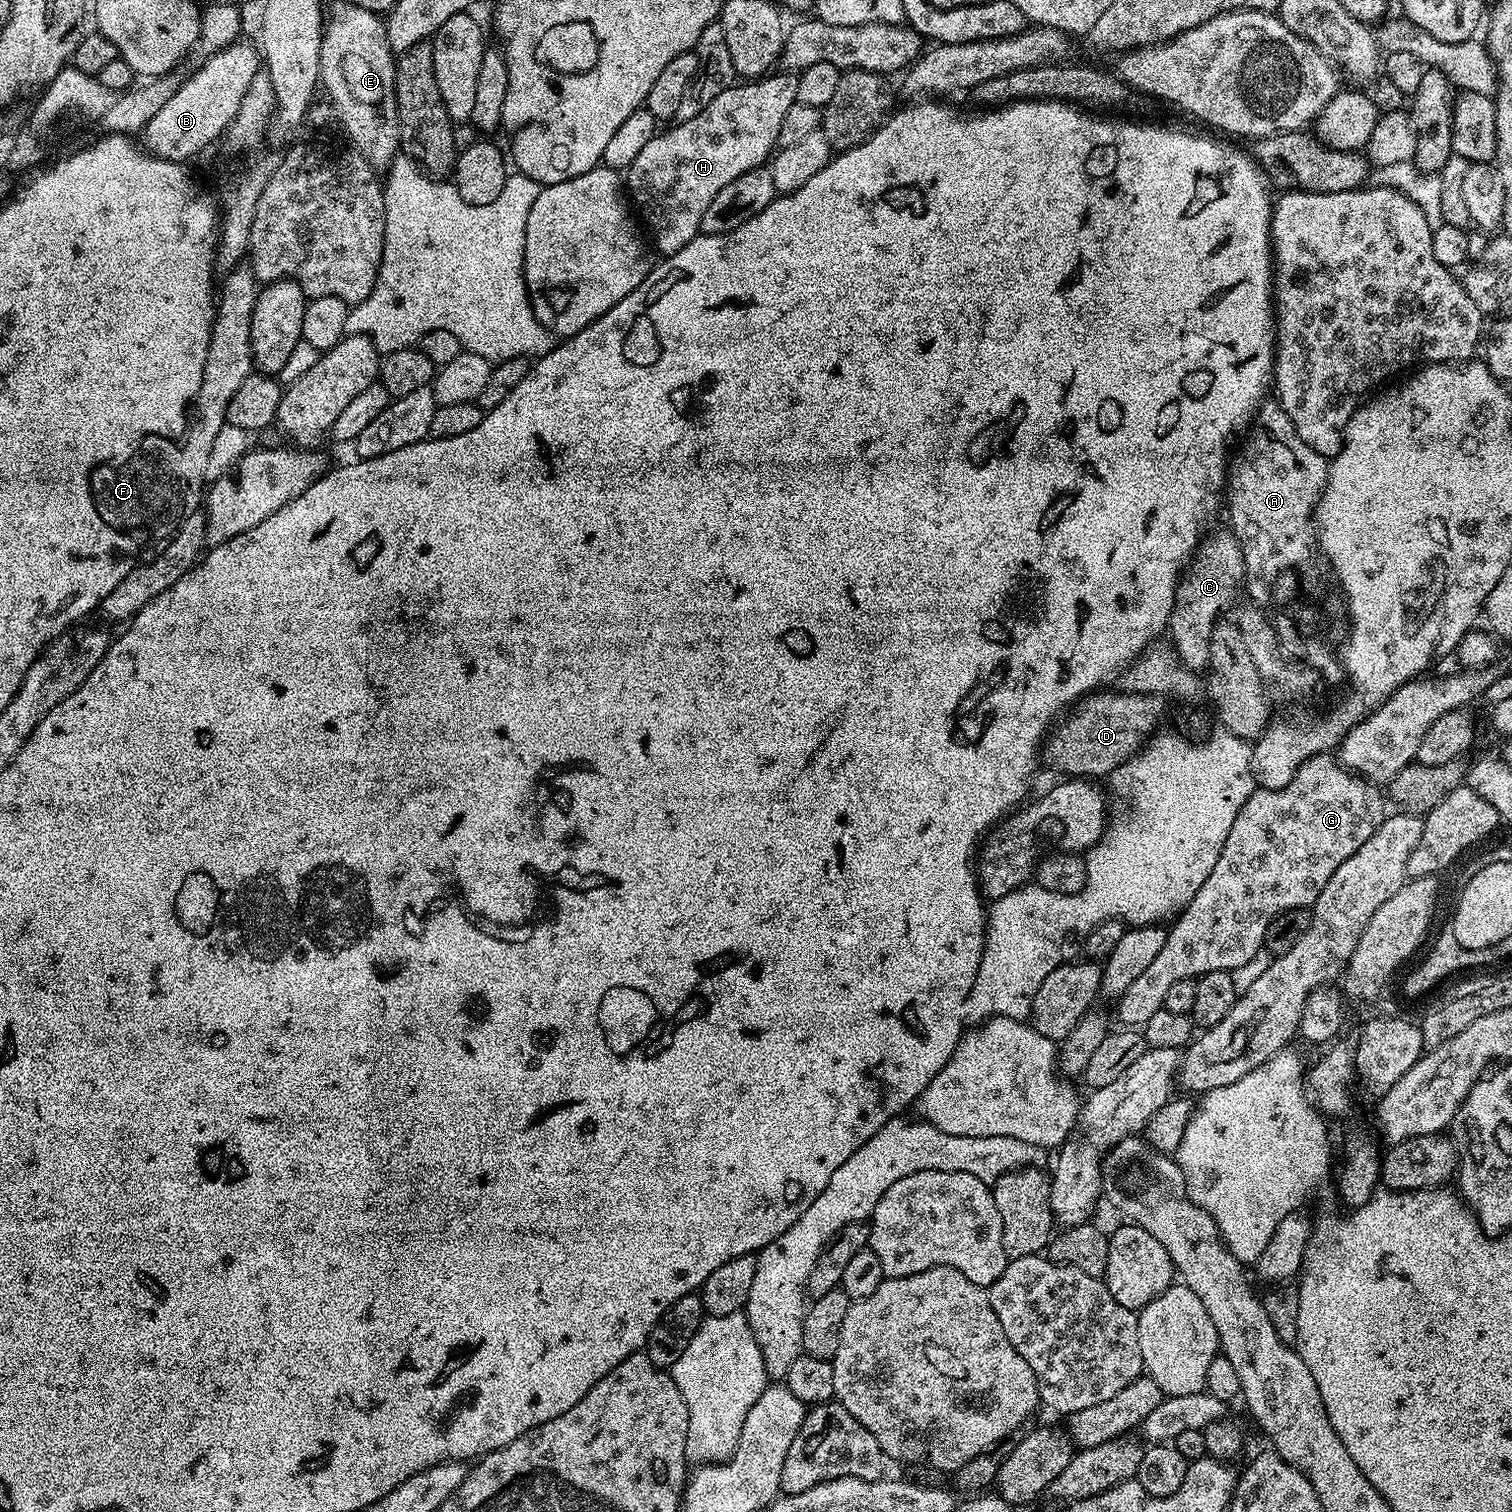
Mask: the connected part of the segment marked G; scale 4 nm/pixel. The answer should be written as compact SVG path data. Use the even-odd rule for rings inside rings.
M1332 754L1312 756L1297 770L1294 778L1286 786L1281 788L1257 787L1256 791L1250 794L1248 801L1240 808L1238 818L1234 820L1234 826L1230 826L1230 834L1226 834L1226 846L1222 846L1222 854L1218 854L1218 862L1214 862L1214 870L1210 870L1210 878L1206 878L1206 882L1202 882L1202 886L1196 891L1192 901L1184 907L1183 912L1175 917L1176 925L1167 929L1166 946L1162 946L1158 958L1154 958L1154 962L1150 962L1150 967L1131 984L1130 990L1126 990L1126 994L1120 996L1118 1007L1120 1007L1120 1020L1124 1023L1121 1025L1142 1026L1146 1022L1150 1022L1151 1016L1159 1008L1163 1008L1170 985L1173 982L1179 982L1181 978L1198 978L1210 970L1232 972L1246 966L1246 962L1250 962L1250 958L1257 956L1264 948L1266 930L1270 926L1270 922L1274 922L1274 918L1281 916L1283 912L1289 912L1295 908L1311 909L1318 894L1322 894L1322 886L1326 886L1326 882L1330 882L1334 870L1338 870L1338 866L1342 866L1342 862L1346 862L1346 858L1350 858L1350 854L1354 854L1354 850L1358 850L1358 846L1362 846L1362 842L1366 842L1366 838L1370 838L1370 834L1374 834L1374 830L1378 830L1378 826L1382 826L1386 815L1384 800L1386 804L1385 793L1377 785L1373 784L1371 780L1365 780L1363 776L1357 776L1355 772L1351 772Z

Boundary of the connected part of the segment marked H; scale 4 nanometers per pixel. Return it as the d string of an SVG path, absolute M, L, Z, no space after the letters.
M769 74L763 78L753 79L751 82L740 82L735 86L727 88L726 90L722 90L722 94L718 94L718 98L714 98L714 102L710 102L710 106L706 106L706 110L702 110L702 114L698 114L694 118L690 118L689 120L682 120L676 123L673 123L671 126L673 128L668 128L665 130L657 131L656 136L654 138L650 138L650 143L638 153L638 158L634 158L634 162L626 169L626 188L630 193L630 200L633 205L636 204L640 207L640 216L639 219L642 221L644 219L644 224L648 227L648 232L652 235L652 240L656 243L656 248L660 251L660 254L664 256L673 256L678 250L682 250L682 246L686 246L695 236L701 235L700 227L702 226L702 214L706 214L706 210L710 207L710 202L714 202L714 198L718 195L718 190L724 189L725 186L728 185L729 182L734 182L734 178L740 177L742 174L746 174L746 170L754 170L755 168L763 168L765 165L769 163L770 157L777 151L778 145L776 143L776 139L778 138L778 130L782 130L782 118L786 114L786 110L790 110L790 106L794 106L797 104L796 95L798 94L798 82L796 81L796 76L792 74Z

